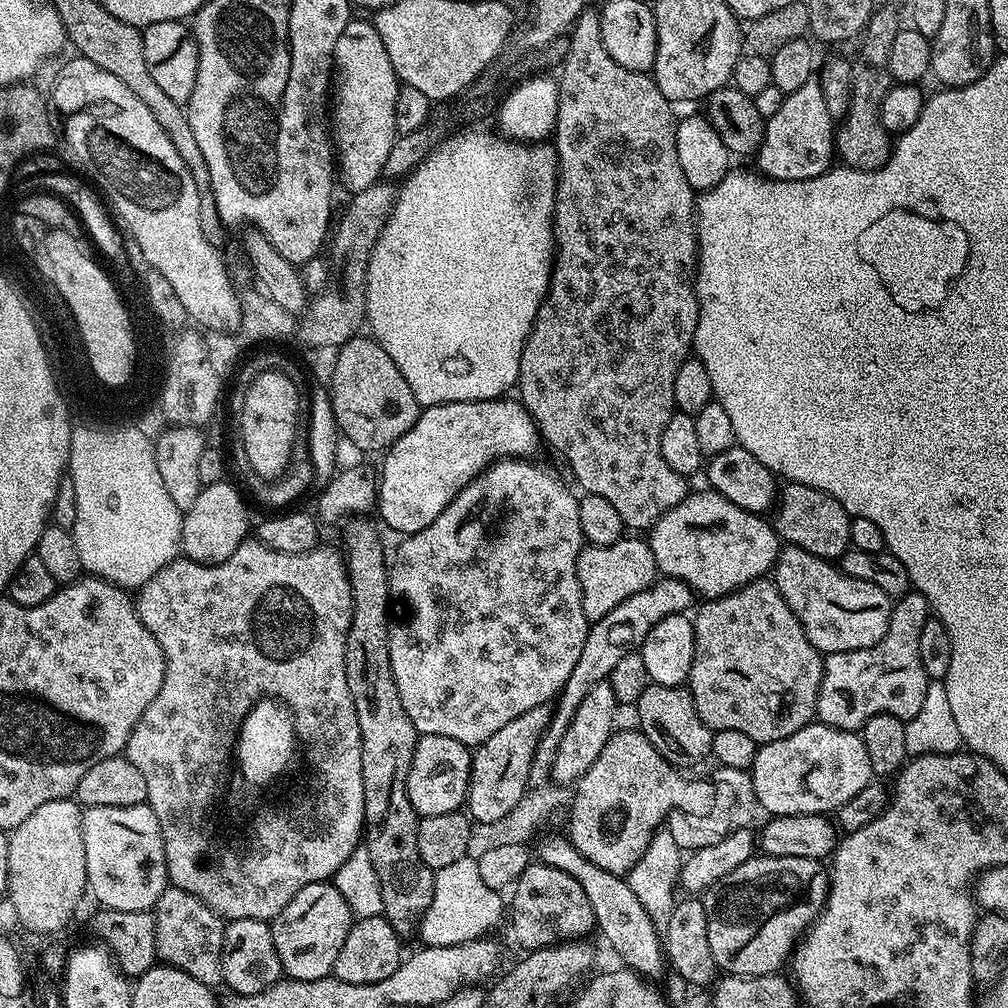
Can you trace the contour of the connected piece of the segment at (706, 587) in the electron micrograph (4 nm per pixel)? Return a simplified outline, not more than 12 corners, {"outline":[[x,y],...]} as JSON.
{"outline":[[689,491],[646,539],[657,573],[716,600],[765,577],[763,515]]}

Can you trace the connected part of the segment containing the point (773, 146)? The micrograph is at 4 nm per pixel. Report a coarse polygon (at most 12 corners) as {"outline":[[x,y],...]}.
{"outline":[[819,79],[767,117],[755,167],[813,180],[833,167],[834,119]]}

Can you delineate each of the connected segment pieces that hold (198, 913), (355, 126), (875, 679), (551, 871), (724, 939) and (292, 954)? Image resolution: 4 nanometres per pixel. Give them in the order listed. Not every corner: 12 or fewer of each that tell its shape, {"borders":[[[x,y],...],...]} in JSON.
{"borders":[[[162,890],[157,961],[224,982],[226,921],[194,894]],[[375,23],[338,34],[330,136],[349,193],[381,179],[401,83]],[[921,592],[874,646],[824,656],[815,719],[847,732],[914,719],[929,683]],[[529,863],[510,895],[524,950],[596,928],[586,890],[549,864]],[[757,854],[703,897],[721,973],[771,976],[829,869]],[[335,883],[271,921],[289,980],[332,976],[354,917]]]}

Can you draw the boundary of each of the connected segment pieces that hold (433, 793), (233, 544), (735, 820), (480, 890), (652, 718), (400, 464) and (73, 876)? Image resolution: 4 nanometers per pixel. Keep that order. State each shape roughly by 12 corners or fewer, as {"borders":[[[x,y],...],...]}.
{"borders":[[[421,735],[408,775],[417,817],[459,812],[469,745]],[[229,482],[205,484],[180,521],[183,555],[221,564],[250,536]],[[745,769],[707,779],[712,804],[677,805],[666,830],[682,852],[712,846],[760,814]],[[475,859],[435,869],[418,936],[429,948],[478,940],[506,916]],[[649,683],[639,731],[677,766],[712,756],[687,686]],[[519,399],[424,408],[383,453],[378,513],[420,532],[478,473],[532,458]],[[38,806],[11,829],[7,903],[60,932],[86,896],[82,808]]]}

